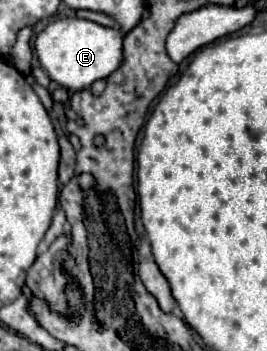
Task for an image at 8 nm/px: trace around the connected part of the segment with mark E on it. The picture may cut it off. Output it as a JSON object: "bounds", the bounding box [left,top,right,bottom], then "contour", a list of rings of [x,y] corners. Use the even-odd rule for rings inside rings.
{"bounds":[36,17,124,91],"contour":[[[64,17],[50,23],[36,37],[36,55],[50,75],[52,81],[60,83],[66,89],[82,91],[88,89],[98,79],[108,79],[116,69],[120,69],[120,61],[124,61],[124,31],[98,25],[94,21]]]}

